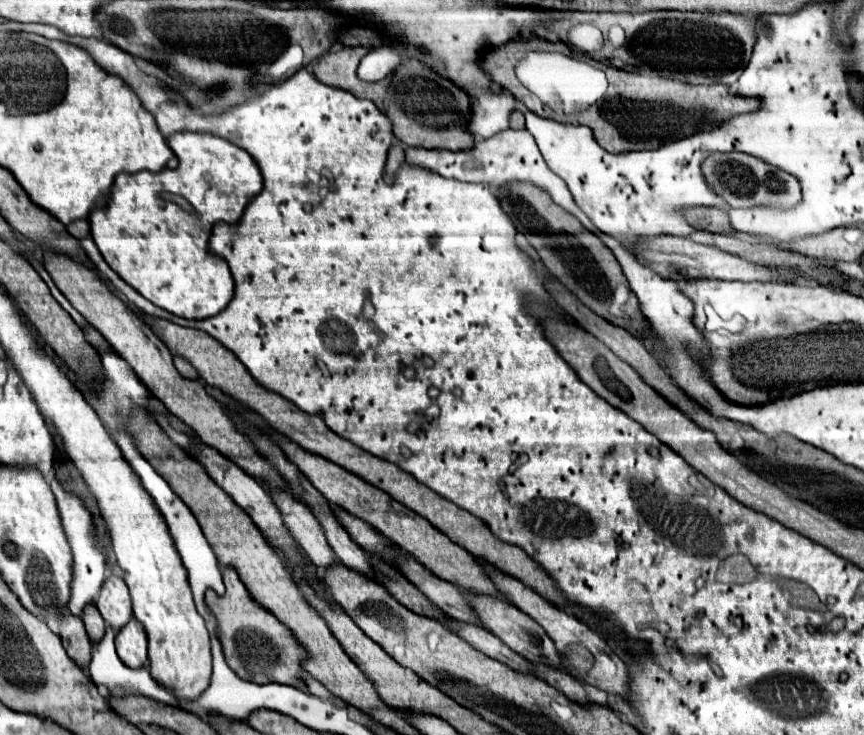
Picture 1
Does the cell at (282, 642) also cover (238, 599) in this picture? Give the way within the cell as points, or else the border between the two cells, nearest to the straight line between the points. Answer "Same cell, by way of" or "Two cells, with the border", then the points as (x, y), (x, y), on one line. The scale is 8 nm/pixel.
Same cell, by way of (254, 619)

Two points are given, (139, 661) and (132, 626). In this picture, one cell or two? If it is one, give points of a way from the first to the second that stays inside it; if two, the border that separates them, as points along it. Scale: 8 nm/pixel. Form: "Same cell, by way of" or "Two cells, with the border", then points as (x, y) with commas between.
Same cell, by way of (142, 649)

